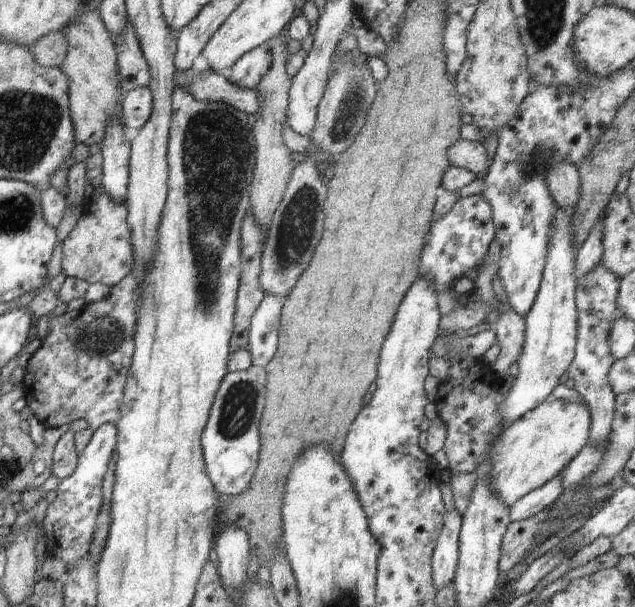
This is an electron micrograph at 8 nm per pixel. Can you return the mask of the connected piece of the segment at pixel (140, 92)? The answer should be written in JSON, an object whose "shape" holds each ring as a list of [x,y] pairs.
{"shape":[[[136,88],[123,95],[120,121],[125,127],[140,129],[148,121],[153,108],[153,97],[148,88]]]}

